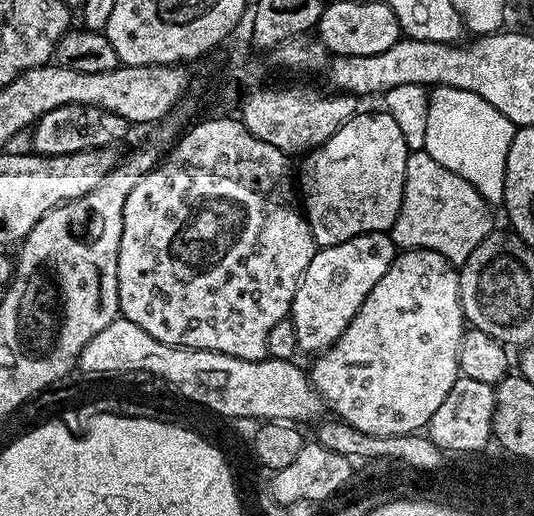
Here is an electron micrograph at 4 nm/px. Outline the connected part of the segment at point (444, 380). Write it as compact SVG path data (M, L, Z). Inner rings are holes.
M405 249L397 252L386 275L374 283L374 291L366 295L366 303L358 307L358 315L350 319L350 327L313 360L316 362L310 368L313 387L339 420L350 427L358 427L358 431L366 435L383 437L419 434L427 426L460 376L458 351L466 322L458 295L459 282L457 266L438 255L438 251Z

